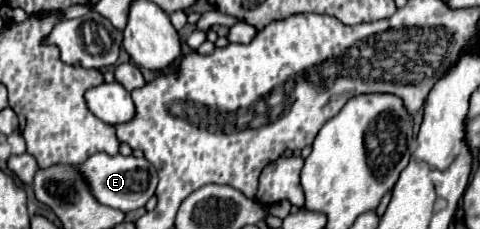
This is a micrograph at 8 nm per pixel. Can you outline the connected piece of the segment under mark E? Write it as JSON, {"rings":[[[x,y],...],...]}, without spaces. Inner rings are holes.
{"rings":[[[95,153],[83,165],[79,165],[79,169],[87,177],[97,201],[113,209],[121,209],[123,213],[143,207],[155,195],[157,171],[147,159],[137,159],[133,155],[131,157],[123,157],[123,155],[109,157],[105,153]]]}

